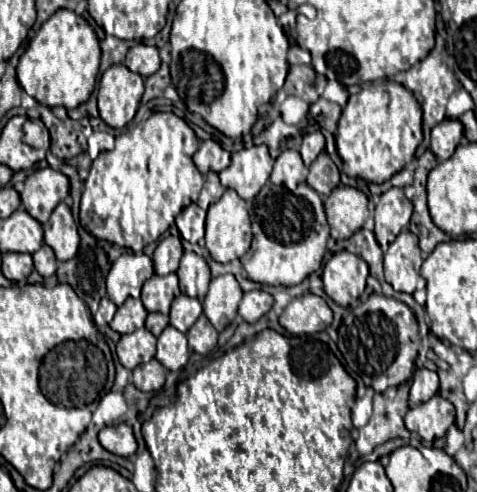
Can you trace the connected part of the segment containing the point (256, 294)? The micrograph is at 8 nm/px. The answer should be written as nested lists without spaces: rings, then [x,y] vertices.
[[[258,289],[258,291],[248,291],[248,293],[244,293],[244,297],[242,297],[242,301],[240,301],[238,315],[240,315],[246,323],[254,325],[262,315],[266,315],[266,313],[270,311],[272,303],[274,303],[274,299],[272,299],[270,293],[262,291],[262,289]]]

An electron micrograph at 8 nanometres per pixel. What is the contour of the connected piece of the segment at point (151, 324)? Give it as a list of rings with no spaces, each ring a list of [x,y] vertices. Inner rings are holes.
[[[148,313],[148,319],[146,319],[146,329],[158,337],[164,329],[168,327],[168,315],[160,315],[160,313]]]

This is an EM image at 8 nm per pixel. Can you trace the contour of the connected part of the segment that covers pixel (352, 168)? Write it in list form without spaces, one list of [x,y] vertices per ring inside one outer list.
[[[378,81],[350,95],[336,131],[336,149],[342,157],[344,173],[368,183],[384,183],[404,169],[414,159],[420,141],[422,107],[404,85],[394,81]]]

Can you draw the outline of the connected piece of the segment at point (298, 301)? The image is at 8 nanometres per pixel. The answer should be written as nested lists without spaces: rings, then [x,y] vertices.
[[[304,293],[288,303],[284,313],[280,315],[280,325],[292,333],[318,333],[324,331],[332,323],[332,311],[326,301],[318,295]]]

